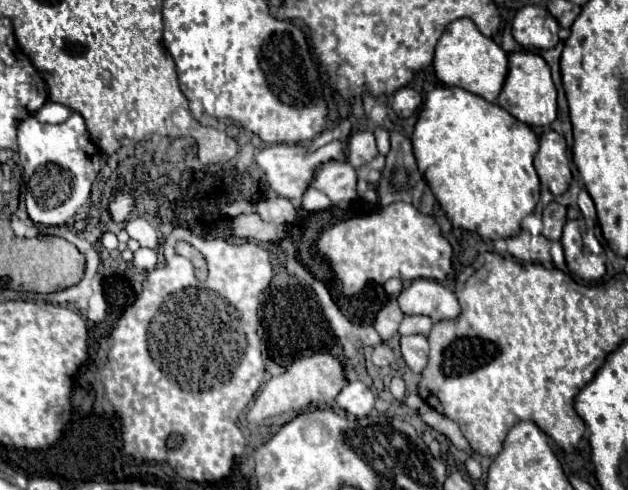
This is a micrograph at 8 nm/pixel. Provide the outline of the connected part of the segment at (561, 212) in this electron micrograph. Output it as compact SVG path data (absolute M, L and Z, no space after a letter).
M550 202L544 208L542 222L544 222L542 236L546 236L548 240L560 240L562 228L564 228L564 222L566 222L566 208L558 202Z

